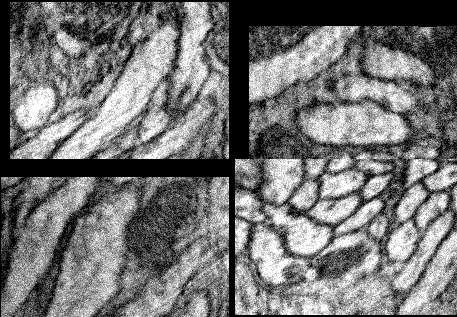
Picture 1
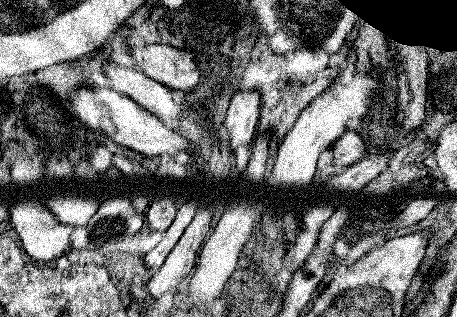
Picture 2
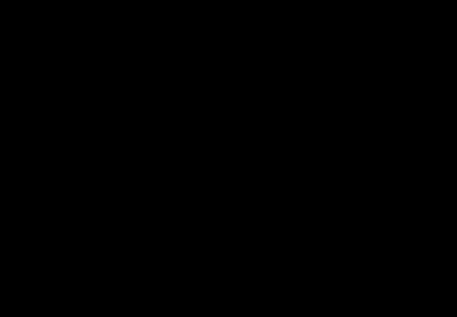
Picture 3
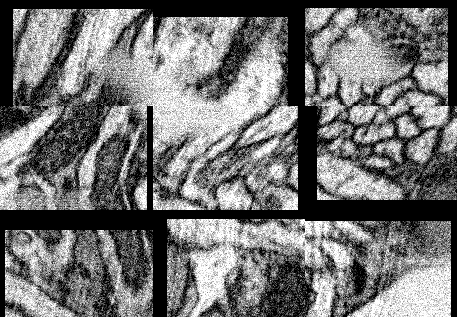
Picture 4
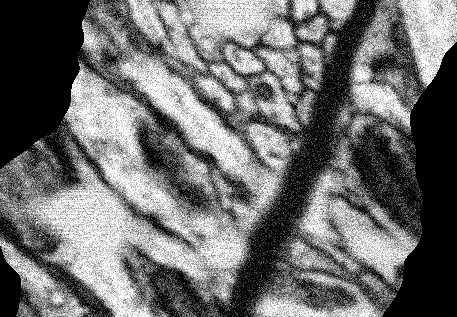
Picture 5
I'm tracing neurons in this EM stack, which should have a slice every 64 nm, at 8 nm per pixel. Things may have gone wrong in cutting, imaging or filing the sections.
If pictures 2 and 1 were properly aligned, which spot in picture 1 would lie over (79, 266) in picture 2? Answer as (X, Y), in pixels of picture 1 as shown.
(299, 292)

